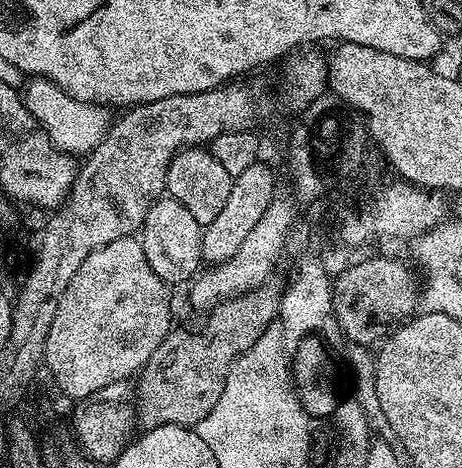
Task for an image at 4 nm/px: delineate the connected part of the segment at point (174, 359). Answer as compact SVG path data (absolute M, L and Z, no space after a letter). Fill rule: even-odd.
M250 289L242 294L234 295L233 298L225 300L224 303L217 304L212 311L208 312L205 324L201 327L201 335L196 335L193 331L177 331L177 329L170 330L170 333L165 340L159 345L159 349L148 361L139 372L139 380L141 379L141 391L139 387L139 402L135 407L135 415L139 420L142 428L148 429L151 427L162 427L168 423L174 423L180 427L196 428L199 421L203 421L203 417L207 417L207 413L211 413L211 409L215 409L215 401L219 401L219 393L223 393L223 385L227 381L227 373L231 369L233 362L241 356L244 351L251 349L251 345L255 345L255 341L259 341L270 330L271 325L274 326L275 320L278 318L278 311L280 309L280 298L276 294L274 296L269 291L261 291L265 289Z

